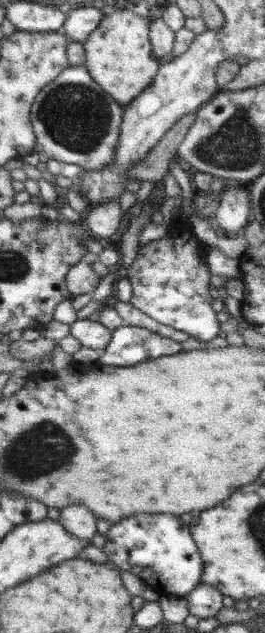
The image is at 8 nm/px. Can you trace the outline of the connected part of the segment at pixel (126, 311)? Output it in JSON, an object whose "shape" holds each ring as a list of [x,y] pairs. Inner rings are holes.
{"shape":[[[114,297],[109,301],[108,306],[120,314],[120,317],[125,321],[126,325],[144,327],[144,329],[148,329],[148,331],[158,333],[158,335],[162,335],[162,337],[168,337],[172,339],[172,341],[178,341],[180,344],[190,338],[190,335],[186,335],[186,333],[182,333],[182,331],[176,331],[174,327],[164,325],[164,323],[158,323],[149,315],[133,307],[129,302],[122,303],[122,301]]]}

